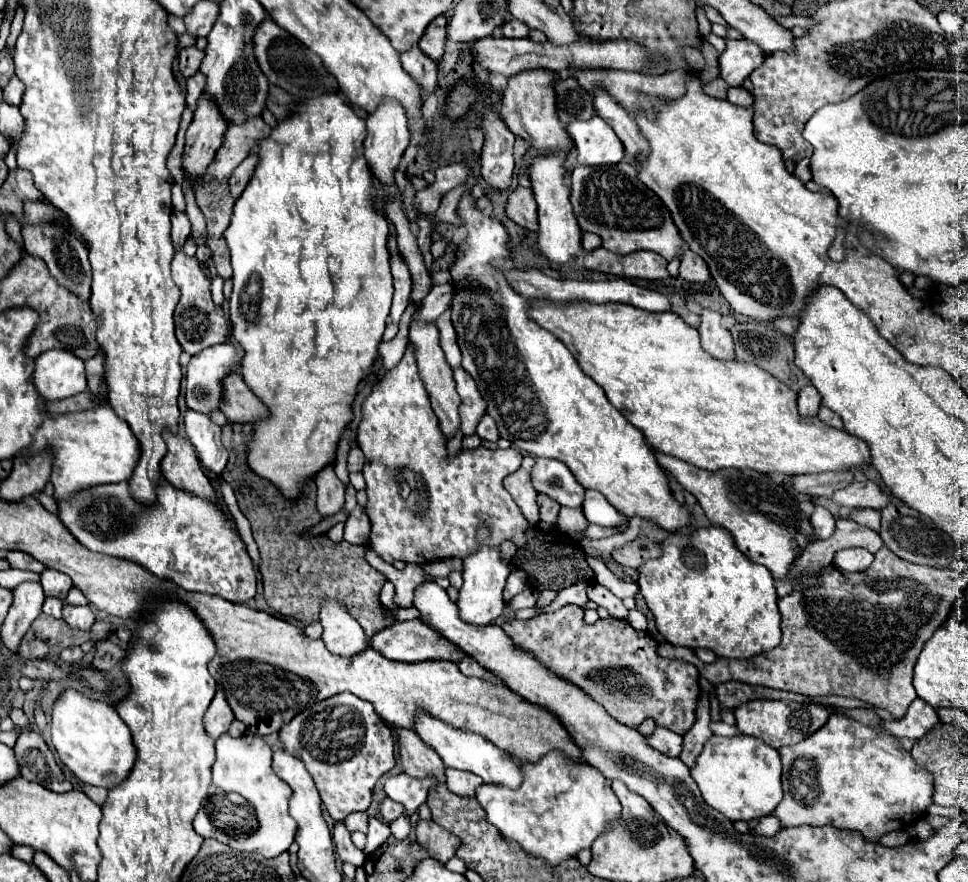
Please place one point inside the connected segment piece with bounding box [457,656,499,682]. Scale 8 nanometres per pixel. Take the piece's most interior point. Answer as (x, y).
(468, 666)

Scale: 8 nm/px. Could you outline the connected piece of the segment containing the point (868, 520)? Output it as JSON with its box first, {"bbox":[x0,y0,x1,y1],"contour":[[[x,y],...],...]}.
{"bbox":[849,508,880,530],"contour":[[[859,508],[859,510],[853,510],[851,514],[849,514],[849,520],[853,520],[853,522],[857,522],[857,524],[861,524],[861,526],[867,526],[867,528],[871,528],[871,530],[880,530],[880,512],[875,512],[875,510],[871,510],[871,508]]]}

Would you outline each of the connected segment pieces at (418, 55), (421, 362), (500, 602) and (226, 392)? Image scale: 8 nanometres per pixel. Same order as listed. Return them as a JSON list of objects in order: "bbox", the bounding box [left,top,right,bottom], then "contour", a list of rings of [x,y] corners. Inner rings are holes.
[{"bbox":[401,46,437,102],"contour":[[[413,46],[409,52],[405,52],[401,56],[401,62],[403,62],[403,70],[421,86],[421,90],[423,90],[421,102],[425,102],[427,96],[437,86],[437,64],[431,62],[427,56],[423,56],[423,52],[417,46]]]},{"bbox":[409,318,461,438],"contour":[[[415,318],[411,324],[409,324],[409,346],[415,348],[415,356],[417,356],[417,366],[419,366],[419,376],[427,388],[427,394],[429,394],[429,400],[431,400],[431,408],[435,412],[435,416],[439,418],[439,424],[441,424],[441,430],[447,438],[451,438],[461,422],[459,422],[459,414],[457,414],[457,408],[459,408],[459,394],[455,390],[455,380],[453,380],[453,370],[451,366],[447,364],[445,360],[445,354],[441,350],[441,344],[439,344],[439,330],[437,330],[437,324],[435,322],[427,322],[427,320],[421,320],[421,318]]]},{"bbox":[459,546,511,626],"contour":[[[481,546],[479,552],[471,554],[467,560],[463,560],[463,586],[459,590],[459,618],[463,622],[469,624],[477,624],[477,626],[487,626],[493,624],[495,618],[499,618],[505,610],[505,600],[501,596],[505,580],[511,572],[511,566],[505,564],[499,556],[499,548],[491,548],[491,546]]]},{"bbox":[219,372,267,422],"contour":[[[231,372],[223,378],[223,396],[219,400],[219,410],[231,420],[231,422],[253,422],[257,418],[267,416],[267,408],[263,402],[249,390],[243,376],[237,372]]]}]

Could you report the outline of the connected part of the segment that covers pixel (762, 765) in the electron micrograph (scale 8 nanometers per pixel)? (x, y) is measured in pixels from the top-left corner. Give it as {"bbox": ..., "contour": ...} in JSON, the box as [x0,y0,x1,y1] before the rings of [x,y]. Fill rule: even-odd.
{"bbox":[691,734,783,822],"contour":[[[713,734],[705,742],[691,776],[697,782],[703,800],[731,822],[763,818],[775,810],[783,796],[779,752],[751,736],[725,738]]]}

